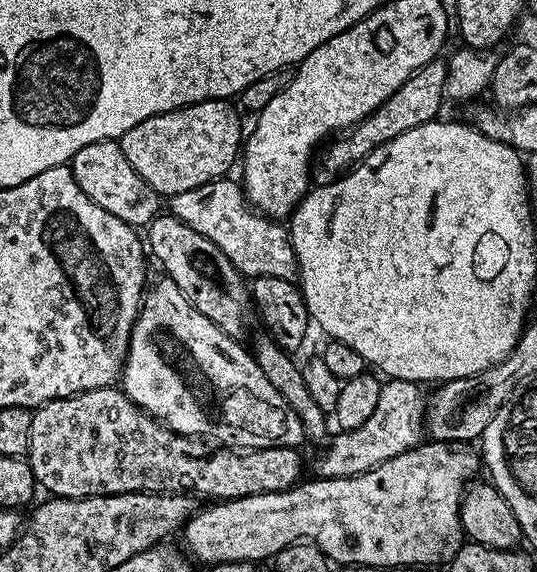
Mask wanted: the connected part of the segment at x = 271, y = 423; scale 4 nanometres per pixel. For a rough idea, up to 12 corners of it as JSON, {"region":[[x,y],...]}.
{"region":[[166,277],[121,390],[178,435],[294,447],[301,417]]}

